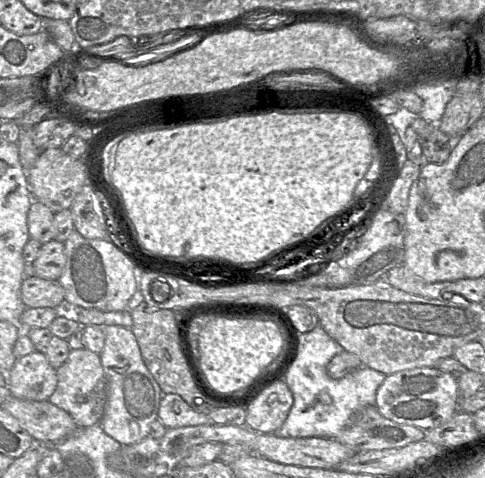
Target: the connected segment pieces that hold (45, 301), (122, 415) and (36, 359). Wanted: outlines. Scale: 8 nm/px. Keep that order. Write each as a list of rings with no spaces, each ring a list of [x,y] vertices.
[[[32,276],[21,284],[21,299],[26,308],[55,309],[65,300],[65,293],[57,280]]]
[[[116,325],[101,326],[105,334],[104,348],[100,353],[107,383],[107,401],[100,420],[103,431],[121,445],[133,445],[149,435],[151,423],[158,418],[160,401],[165,395],[144,364],[139,345],[130,328]]]
[[[35,351],[17,358],[12,369],[6,373],[6,383],[10,393],[19,399],[47,401],[57,387],[57,370],[48,362],[43,352]]]

